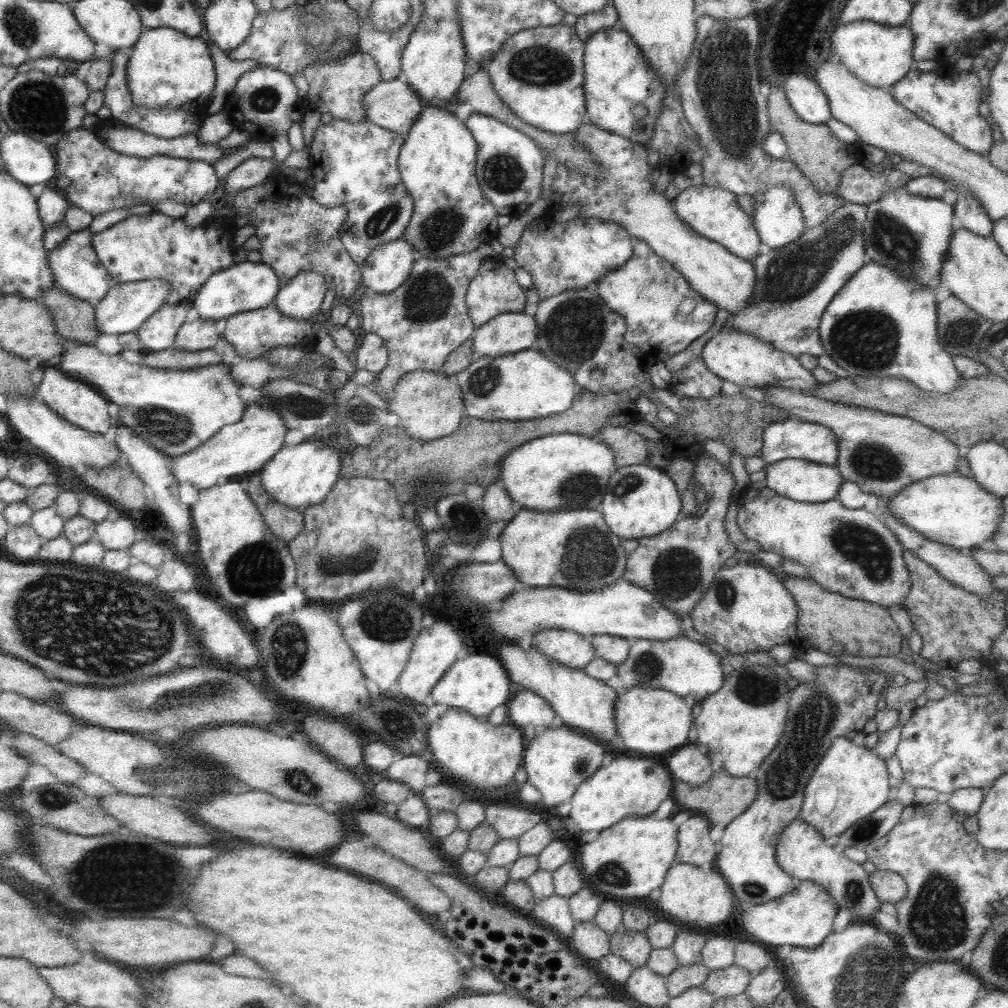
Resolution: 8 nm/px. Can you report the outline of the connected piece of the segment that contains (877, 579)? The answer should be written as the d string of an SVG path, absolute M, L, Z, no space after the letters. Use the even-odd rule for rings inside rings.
M746 487L739 500L737 523L744 536L756 541L761 550L775 552L783 559L808 568L809 578L830 592L887 608L896 604L902 606L910 592L910 573L903 555L905 548L897 536L866 509L850 510L835 498L821 503L796 502L766 488L755 491Z

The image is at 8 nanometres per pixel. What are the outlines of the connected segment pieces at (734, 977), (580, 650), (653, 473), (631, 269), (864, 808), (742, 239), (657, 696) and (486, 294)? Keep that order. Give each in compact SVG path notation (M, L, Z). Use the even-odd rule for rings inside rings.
M733 965L723 970L710 971L702 985L715 1000L718 1000L745 992L751 977L746 970Z
M572 630L539 632L533 636L531 646L546 658L574 669L583 669L595 657L590 638Z
M644 464L614 468L606 494L602 499L601 513L608 528L622 540L656 536L680 519L682 498L674 480L665 469L650 468Z
M634 240L632 250L632 256L622 267L611 271L600 283L596 283L597 293L608 308L624 317L627 323L625 342L636 345L643 357L650 354L668 360L712 328L719 308L692 290L684 276L643 241ZM687 297L696 302L688 316L678 311L680 302Z
M838 737L832 741L825 754L805 786L799 814L804 823L810 824L824 838L840 836L860 818L878 810L878 807L888 802L891 791L886 762L874 750L855 746L846 737Z
M695 180L693 185L684 191L679 191L673 206L674 214L690 226L690 230L694 230L696 234L712 242L718 242L741 259L750 261L759 254L762 243L753 224L753 218L742 211L742 208L738 206L736 195L729 190L712 188Z
M634 688L620 692L614 702L614 724L619 744L642 754L671 754L688 743L692 726L692 702L666 690Z
M495 257L485 260L474 279L470 280L470 285L466 288L466 304L470 318L475 328L486 324L491 318L498 314L508 314L522 312L526 303L527 289L522 289L515 278L515 271L510 270L502 261Z

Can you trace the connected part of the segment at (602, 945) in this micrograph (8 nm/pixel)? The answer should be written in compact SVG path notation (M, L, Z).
M593 921L578 922L568 938L571 948L586 960L600 960L609 953L610 934L600 930Z

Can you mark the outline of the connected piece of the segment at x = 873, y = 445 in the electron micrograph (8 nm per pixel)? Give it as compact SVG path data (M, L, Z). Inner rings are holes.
M775 386L773 390L742 387L747 397L768 401L800 421L827 426L837 438L837 467L844 481L856 482L868 494L891 497L906 486L959 468L958 447L945 434L902 415L886 414L860 406L830 402L805 391Z

